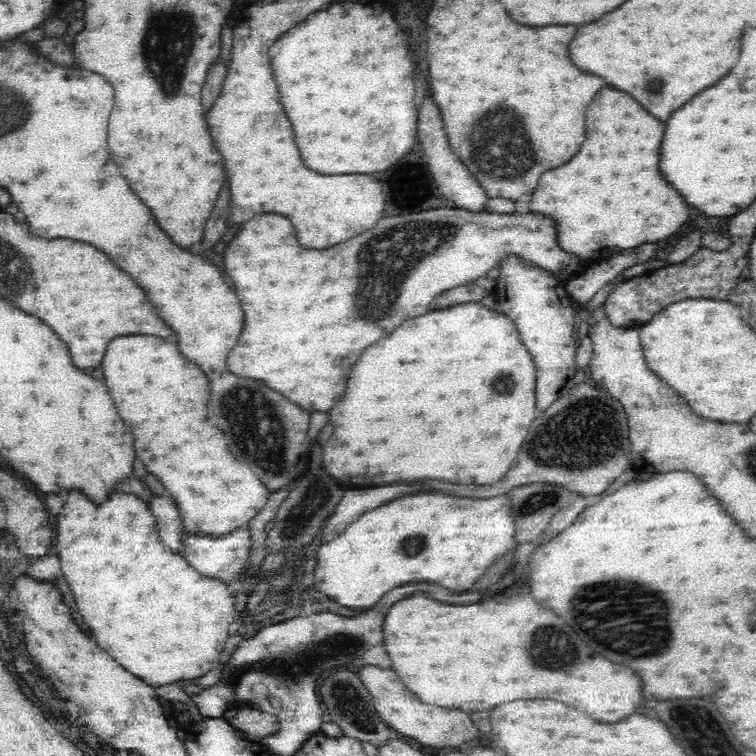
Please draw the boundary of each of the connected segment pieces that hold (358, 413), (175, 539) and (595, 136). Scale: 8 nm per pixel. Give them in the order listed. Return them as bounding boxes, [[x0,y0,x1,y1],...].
[[323,302,538,488],[150,494,184,554],[529,88,688,263]]

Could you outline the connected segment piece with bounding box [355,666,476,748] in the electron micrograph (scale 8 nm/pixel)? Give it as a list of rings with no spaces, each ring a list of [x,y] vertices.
[[[364,666],[355,671],[361,683],[364,684],[364,688],[372,697],[375,711],[394,732],[408,736],[428,748],[460,748],[460,746],[463,748],[465,743],[476,738],[476,728],[472,726],[468,714],[464,714],[460,710],[422,704],[416,698],[416,694],[412,694],[404,686],[404,682],[396,676],[396,672],[392,668],[382,670],[378,666]]]

